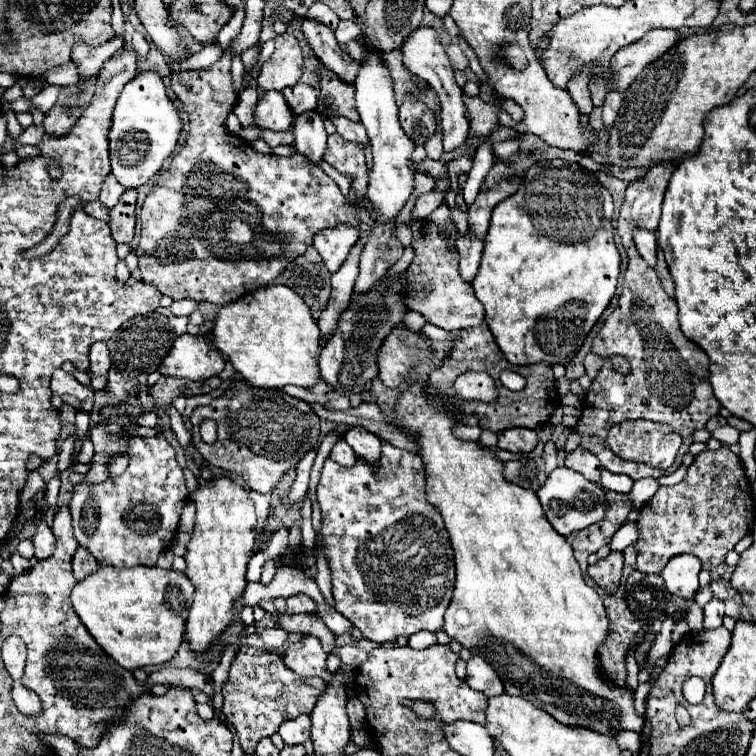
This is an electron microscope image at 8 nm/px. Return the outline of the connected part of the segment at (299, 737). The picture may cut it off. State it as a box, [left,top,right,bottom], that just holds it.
[279,715,311,745]

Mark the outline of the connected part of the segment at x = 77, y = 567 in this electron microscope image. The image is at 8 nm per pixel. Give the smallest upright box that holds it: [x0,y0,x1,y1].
[73,547,99,579]

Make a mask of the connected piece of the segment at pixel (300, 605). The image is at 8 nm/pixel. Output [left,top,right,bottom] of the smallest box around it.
[287,593,315,615]

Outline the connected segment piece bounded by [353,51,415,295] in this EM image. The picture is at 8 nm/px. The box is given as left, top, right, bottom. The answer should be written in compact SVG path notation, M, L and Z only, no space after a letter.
M367 51L363 67L355 81L355 97L357 97L357 111L361 115L361 123L367 129L367 137L371 143L373 153L373 167L369 171L369 185L367 185L367 199L371 201L371 219L373 227L367 231L367 241L359 259L359 277L355 281L353 295L363 295L371 291L379 279L385 277L391 265L395 265L403 255L403 245L395 239L395 219L403 205L409 201L413 193L413 171L409 169L409 159L415 149L413 141L403 133L399 119L397 119L397 105L393 93L393 81L389 69L379 61L379 53Z

